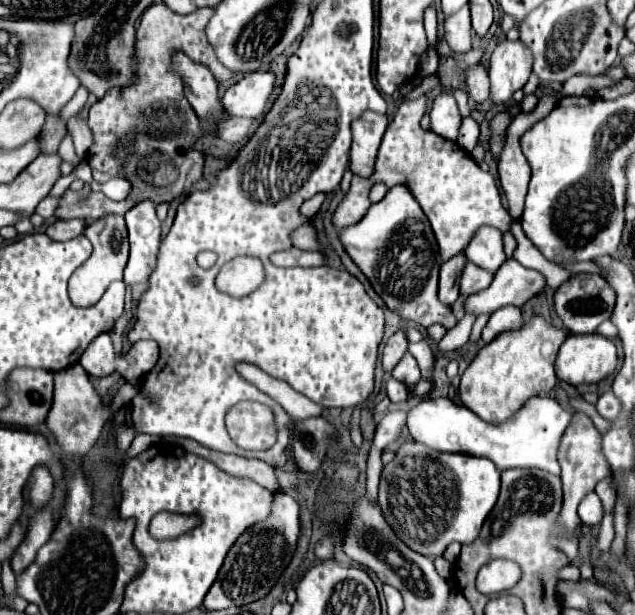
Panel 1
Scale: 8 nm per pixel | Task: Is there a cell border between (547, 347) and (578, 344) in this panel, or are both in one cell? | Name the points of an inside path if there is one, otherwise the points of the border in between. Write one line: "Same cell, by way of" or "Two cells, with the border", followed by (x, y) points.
Two cells, with the border (568, 333), (568, 337), (563, 341), (557, 353), (554, 370), (561, 381), (575, 386)

